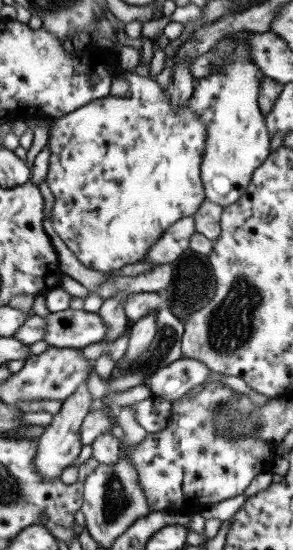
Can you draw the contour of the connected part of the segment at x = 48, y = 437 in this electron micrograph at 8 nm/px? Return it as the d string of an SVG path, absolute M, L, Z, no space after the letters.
M88 378L84 379L70 396L67 396L61 402L58 412L52 417L48 426L44 428L42 434L36 438L37 447L34 455L33 465L40 479L48 479L48 482L54 478L59 478L61 470L66 466L72 465L72 462L78 458L82 443L79 437L79 428L82 419L86 416L88 408L93 404L93 398L88 388Z

